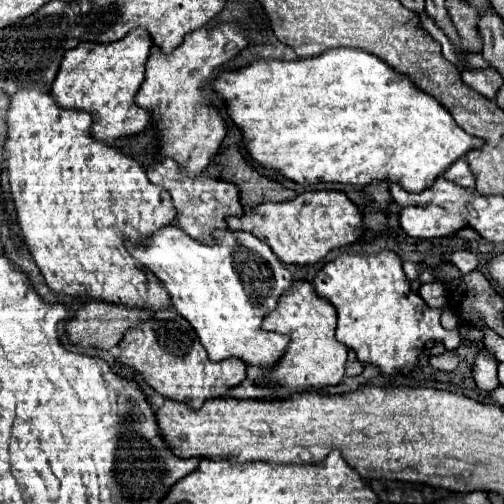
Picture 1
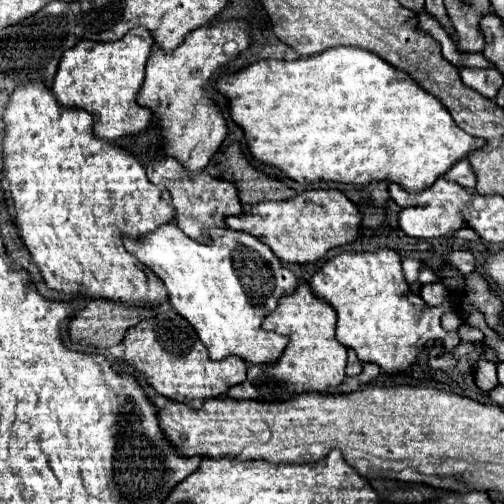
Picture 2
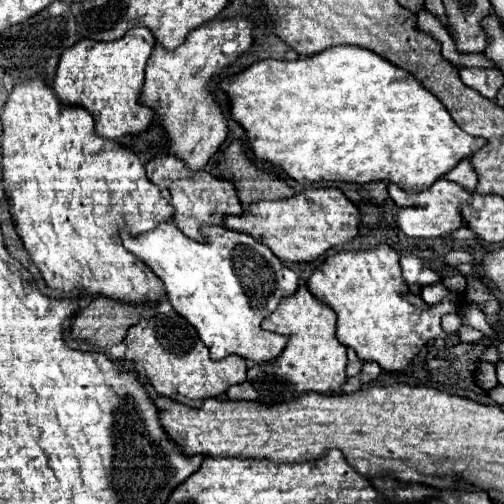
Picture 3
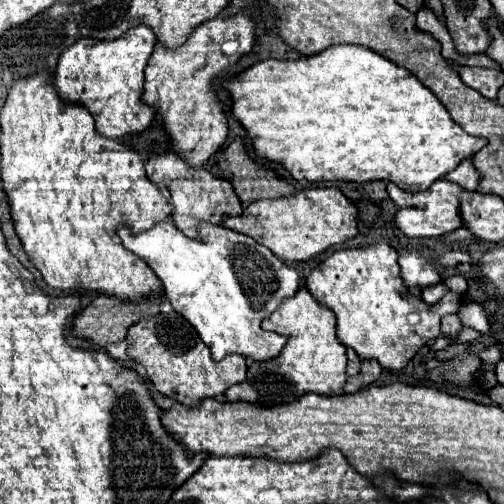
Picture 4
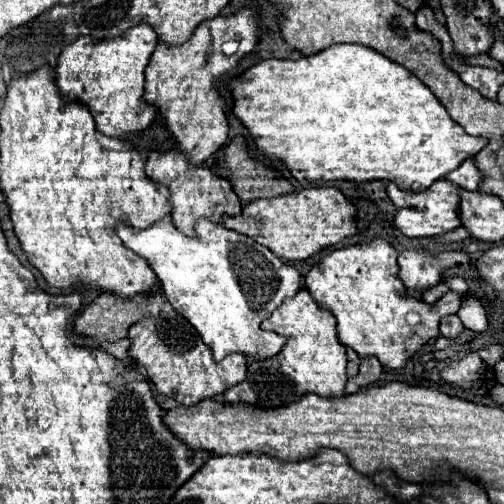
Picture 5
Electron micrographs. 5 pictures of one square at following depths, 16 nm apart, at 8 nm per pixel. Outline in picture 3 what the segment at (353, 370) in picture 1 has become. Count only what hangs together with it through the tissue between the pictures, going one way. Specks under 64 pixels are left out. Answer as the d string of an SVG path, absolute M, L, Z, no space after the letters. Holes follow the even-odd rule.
M348 350L348 366L346 366L346 374L348 374L348 376L356 376L356 374L360 374L360 370L362 370L362 362L358 360L358 356L356 356L354 350Z

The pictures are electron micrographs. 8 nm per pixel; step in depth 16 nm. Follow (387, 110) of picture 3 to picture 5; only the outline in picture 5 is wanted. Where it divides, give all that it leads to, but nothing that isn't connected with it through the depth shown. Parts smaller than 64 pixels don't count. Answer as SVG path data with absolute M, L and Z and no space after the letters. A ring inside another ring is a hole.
M336 44L300 60L262 60L236 76L228 90L234 98L232 112L248 128L256 150L280 160L302 184L316 180L392 180L400 190L420 192L488 144L486 138L466 134L416 76L360 44Z

